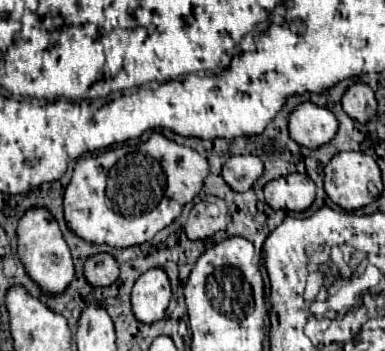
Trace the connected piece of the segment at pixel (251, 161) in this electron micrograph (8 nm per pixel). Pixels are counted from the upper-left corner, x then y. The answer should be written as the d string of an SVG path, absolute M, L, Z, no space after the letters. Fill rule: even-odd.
M235 155L223 167L223 179L237 193L249 191L251 185L261 175L263 175L263 163L259 157L253 155Z

